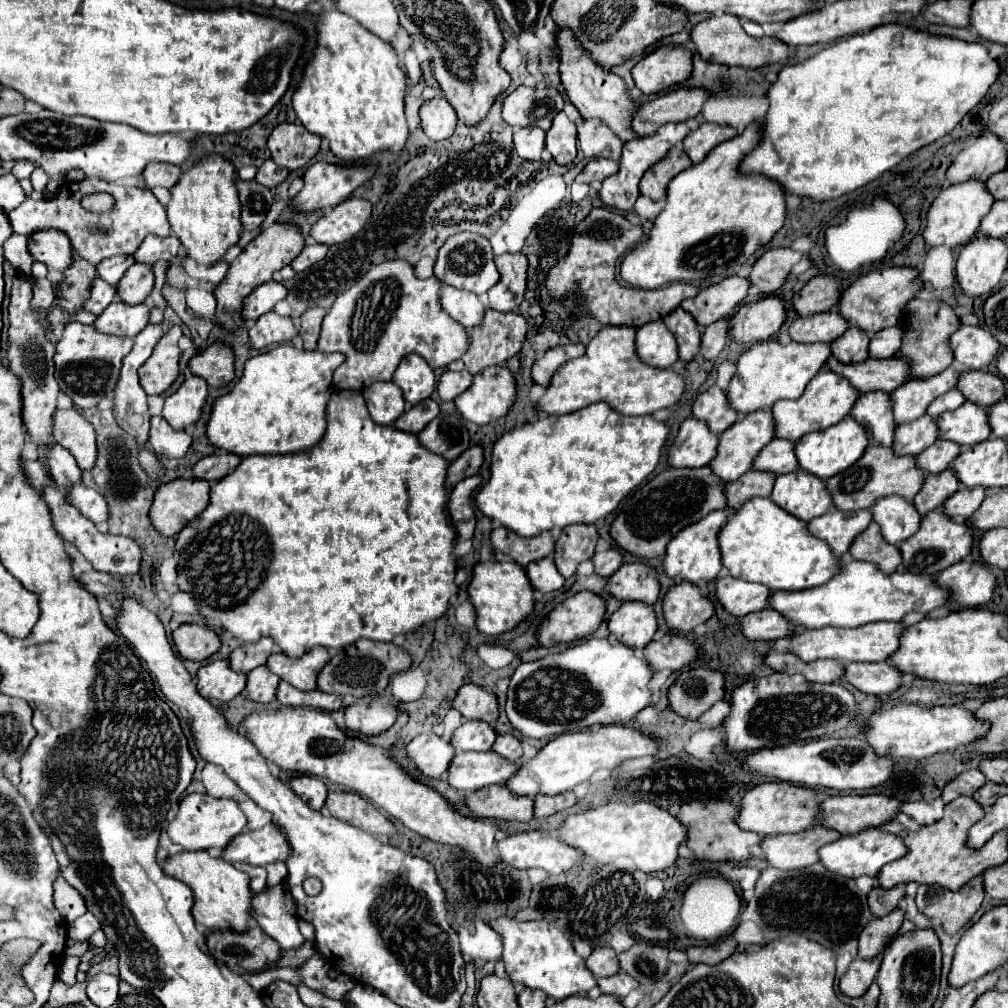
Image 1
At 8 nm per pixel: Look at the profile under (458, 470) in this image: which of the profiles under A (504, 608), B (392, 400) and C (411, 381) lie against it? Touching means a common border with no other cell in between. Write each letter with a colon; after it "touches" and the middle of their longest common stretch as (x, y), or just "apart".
A: apart
B: apart
C: apart

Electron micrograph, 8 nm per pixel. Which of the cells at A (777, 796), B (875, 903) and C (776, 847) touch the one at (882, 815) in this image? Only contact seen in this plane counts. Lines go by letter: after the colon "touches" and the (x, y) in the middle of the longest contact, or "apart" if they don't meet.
A: touches (820, 813)
B: apart
C: touches (832, 828)

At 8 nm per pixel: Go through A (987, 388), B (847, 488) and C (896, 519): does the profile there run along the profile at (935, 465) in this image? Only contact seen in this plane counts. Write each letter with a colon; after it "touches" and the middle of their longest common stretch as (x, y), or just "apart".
A: apart
B: touches (918, 467)
C: apart

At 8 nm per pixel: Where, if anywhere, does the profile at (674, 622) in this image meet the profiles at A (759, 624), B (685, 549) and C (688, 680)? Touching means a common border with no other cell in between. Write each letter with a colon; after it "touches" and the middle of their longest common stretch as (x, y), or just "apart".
A: apart
B: touches (690, 582)
C: apart

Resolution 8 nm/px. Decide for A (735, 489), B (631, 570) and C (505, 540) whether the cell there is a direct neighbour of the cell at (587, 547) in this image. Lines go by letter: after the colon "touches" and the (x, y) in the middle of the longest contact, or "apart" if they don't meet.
A: apart
B: apart
C: touches (553, 547)

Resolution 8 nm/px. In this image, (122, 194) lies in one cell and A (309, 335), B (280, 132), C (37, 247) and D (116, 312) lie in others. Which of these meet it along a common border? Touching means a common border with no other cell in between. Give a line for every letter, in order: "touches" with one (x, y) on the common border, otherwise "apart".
A: apart
B: apart
C: touches (61, 231)
D: apart

